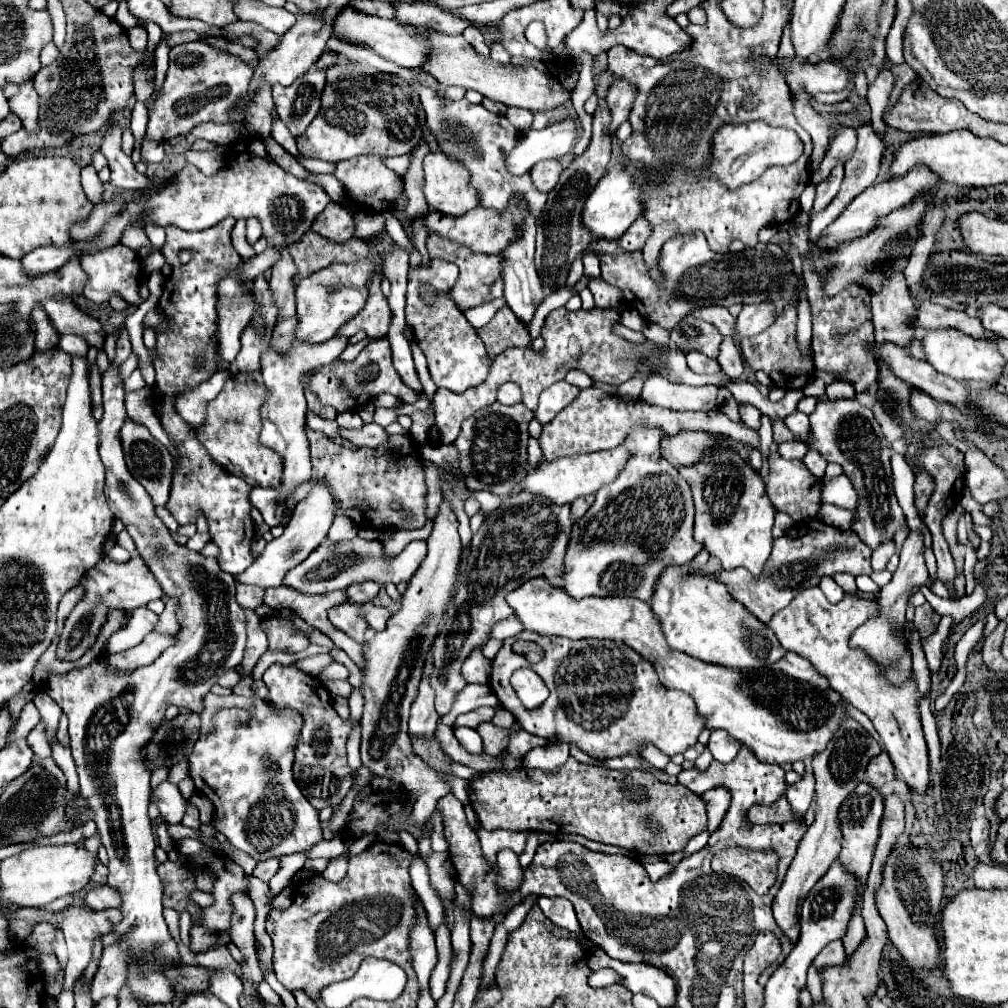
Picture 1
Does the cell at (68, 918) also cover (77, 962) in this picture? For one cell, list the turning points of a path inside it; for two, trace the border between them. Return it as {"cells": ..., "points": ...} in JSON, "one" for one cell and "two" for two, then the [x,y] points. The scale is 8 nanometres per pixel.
{"cells":"one","points":[[80,944]]}

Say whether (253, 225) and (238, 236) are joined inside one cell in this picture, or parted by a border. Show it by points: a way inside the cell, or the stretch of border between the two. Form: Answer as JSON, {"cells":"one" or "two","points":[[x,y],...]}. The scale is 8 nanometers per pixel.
{"cells":"two","points":[[246,220],[247,244],[252,247]]}

